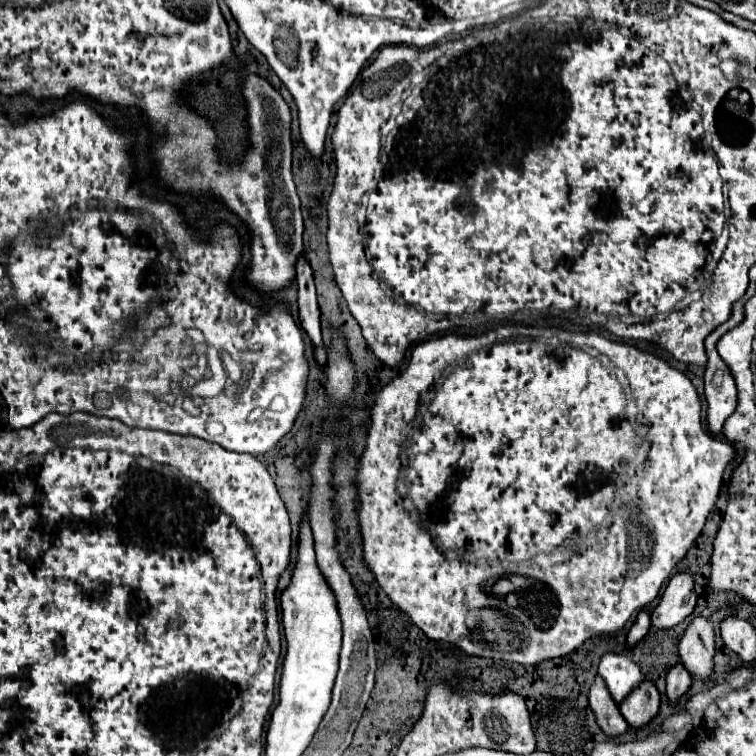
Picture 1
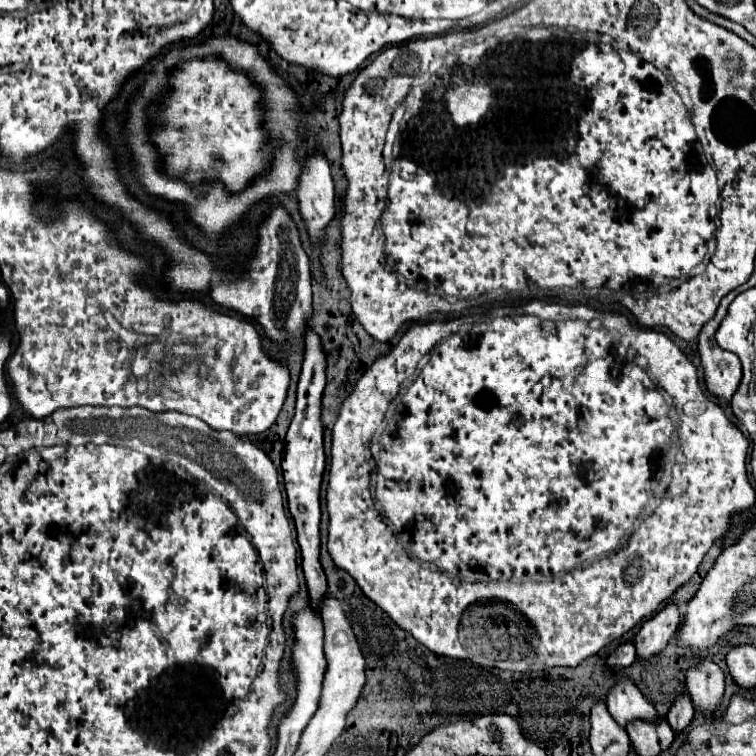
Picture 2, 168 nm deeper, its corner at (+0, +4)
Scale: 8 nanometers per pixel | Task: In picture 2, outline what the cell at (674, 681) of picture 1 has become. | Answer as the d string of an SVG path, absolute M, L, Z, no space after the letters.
M686 693L678 695L678 697L674 699L668 715L666 715L668 723L672 725L672 729L674 729L676 733L680 733L682 729L686 729L686 727L690 725L692 717L694 717L694 703L692 703L690 695L686 695Z

